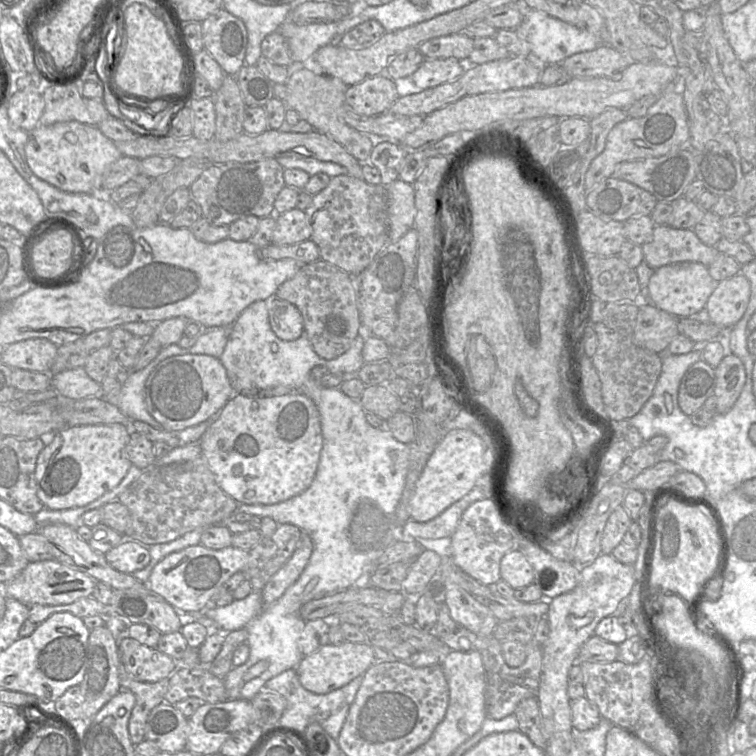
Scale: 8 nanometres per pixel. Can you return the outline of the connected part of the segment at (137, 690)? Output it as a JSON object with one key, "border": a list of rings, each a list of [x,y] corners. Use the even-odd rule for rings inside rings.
{"border":[[[121,661],[118,675],[121,689],[130,690],[135,696],[136,702],[129,718],[128,732],[132,743],[136,745],[146,739],[146,722],[151,710],[165,701],[168,679],[153,683],[137,681],[126,671]]]}

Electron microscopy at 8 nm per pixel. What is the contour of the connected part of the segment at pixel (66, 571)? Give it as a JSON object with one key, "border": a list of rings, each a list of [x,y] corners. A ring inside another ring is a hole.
{"border":[[[49,559],[29,562],[18,576],[5,583],[5,595],[28,607],[35,604],[55,606],[92,596],[94,586],[95,581],[90,576],[55,559]]]}

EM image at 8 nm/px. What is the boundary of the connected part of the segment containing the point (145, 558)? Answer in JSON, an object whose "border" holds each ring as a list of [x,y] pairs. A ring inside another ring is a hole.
{"border":[[[124,539],[119,545],[106,552],[105,558],[117,571],[133,574],[149,564],[148,547],[134,539]]]}

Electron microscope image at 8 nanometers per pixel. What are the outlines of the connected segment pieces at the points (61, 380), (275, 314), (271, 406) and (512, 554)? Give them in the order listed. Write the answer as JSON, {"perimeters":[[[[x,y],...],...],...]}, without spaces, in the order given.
{"perimeters":[[[[84,367],[65,370],[53,375],[51,387],[58,395],[73,400],[90,397],[103,398],[101,384],[90,378]]],[[[277,297],[268,302],[268,318],[275,335],[284,341],[294,341],[304,332],[303,317],[298,308]]],[[[301,393],[258,397],[236,394],[200,439],[202,457],[221,489],[239,504],[272,505],[312,484],[323,447],[316,404]]],[[[519,550],[509,551],[503,556],[500,573],[502,580],[515,590],[534,583],[534,569]]]]}

